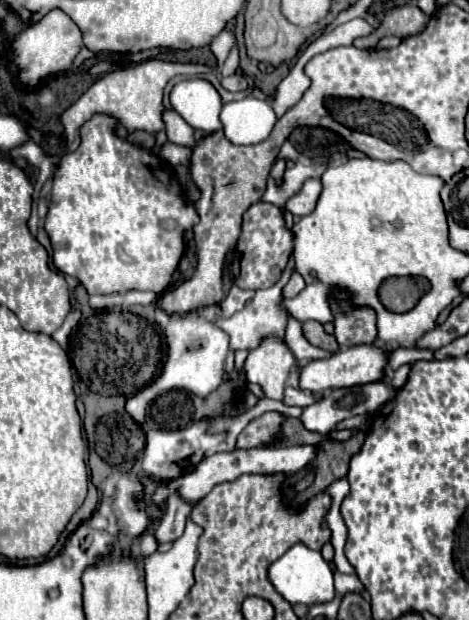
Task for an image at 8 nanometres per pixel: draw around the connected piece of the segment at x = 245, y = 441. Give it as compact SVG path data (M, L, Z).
M265 413L265 415L257 417L243 429L243 433L239 435L237 447L249 449L249 447L263 447L263 445L271 443L277 437L283 421L285 419L279 413Z

